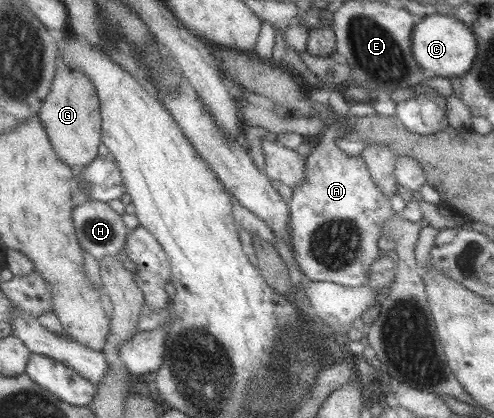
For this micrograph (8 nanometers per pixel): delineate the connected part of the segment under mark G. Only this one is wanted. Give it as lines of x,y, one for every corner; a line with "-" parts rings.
59,62
50,93
37,113
56,155
74,170
87,166
99,157
102,127
100,104
94,84
77,67

